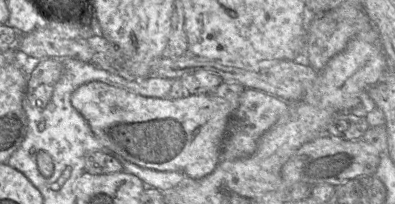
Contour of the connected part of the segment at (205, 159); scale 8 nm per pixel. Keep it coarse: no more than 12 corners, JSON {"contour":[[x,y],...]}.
{"contour":[[100,81],[71,104],[114,155],[202,179],[233,114],[213,93]]}

